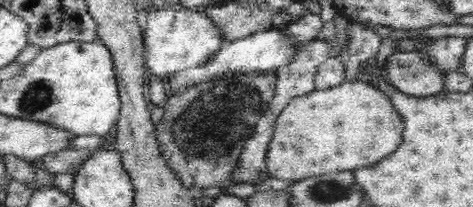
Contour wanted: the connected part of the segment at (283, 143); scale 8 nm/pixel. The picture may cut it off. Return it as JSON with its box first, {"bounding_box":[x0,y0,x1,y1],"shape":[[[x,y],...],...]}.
{"bounding_box":[266,79,408,181],"shape":[[[359,79],[334,88],[314,89],[282,110],[266,158],[270,177],[300,181],[329,172],[354,171],[392,156],[406,138],[408,123],[394,97]]]}

